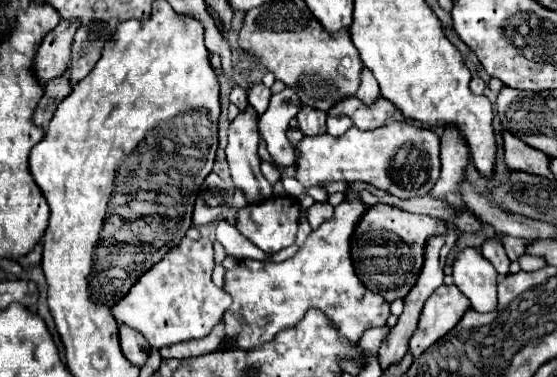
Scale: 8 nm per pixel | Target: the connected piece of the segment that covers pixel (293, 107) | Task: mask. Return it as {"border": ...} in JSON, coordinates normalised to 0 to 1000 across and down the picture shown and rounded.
{"border":[[[519,228],[501,249],[487,255],[483,286],[465,308],[465,345],[479,377],[479,398],[501,440],[522,440],[530,430],[526,387],[515,371],[519,318],[530,313],[540,292],[540,265]]]}

